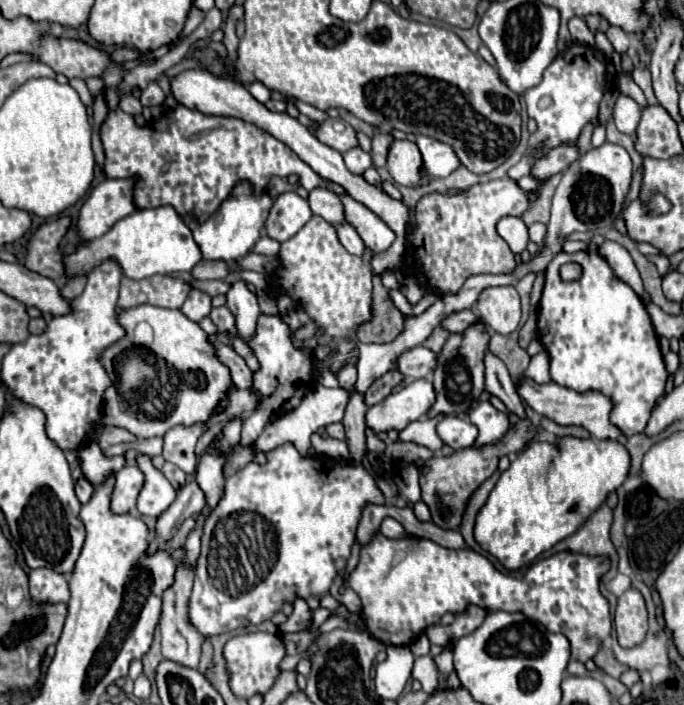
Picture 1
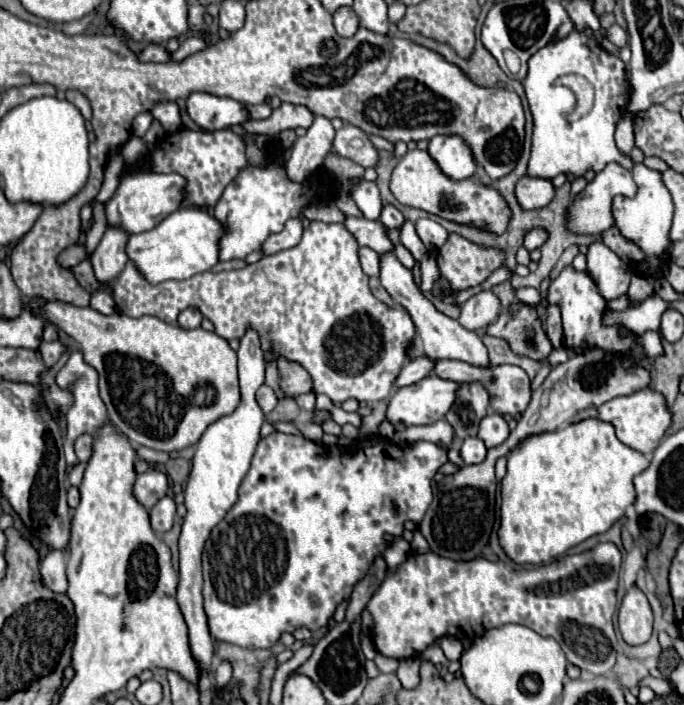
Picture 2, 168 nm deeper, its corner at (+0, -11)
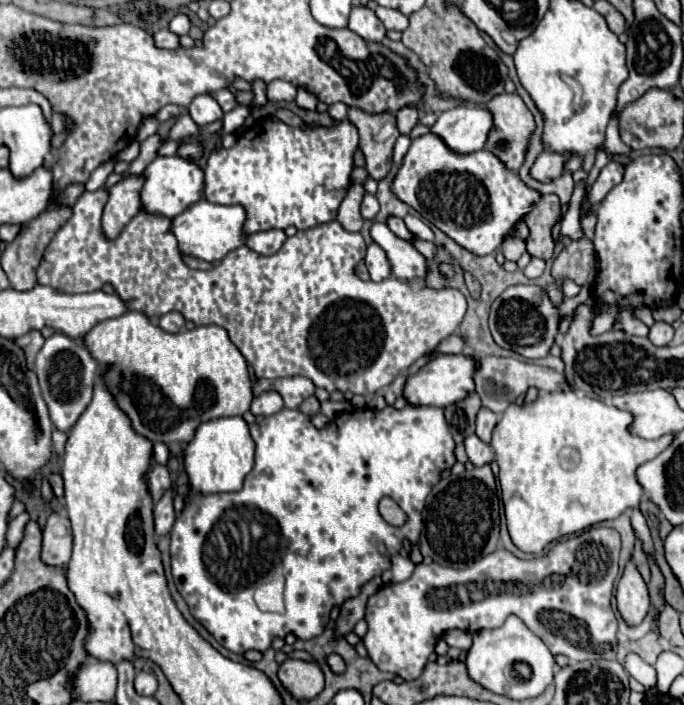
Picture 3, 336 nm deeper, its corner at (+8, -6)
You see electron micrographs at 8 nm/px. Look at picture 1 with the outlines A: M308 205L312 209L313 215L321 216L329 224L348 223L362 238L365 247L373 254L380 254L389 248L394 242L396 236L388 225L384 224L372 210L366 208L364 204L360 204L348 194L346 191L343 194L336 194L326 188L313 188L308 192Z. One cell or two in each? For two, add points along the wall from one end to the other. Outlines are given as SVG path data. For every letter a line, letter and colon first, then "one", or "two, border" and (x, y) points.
A: two, border (337, 194), (342, 204), (345, 222)

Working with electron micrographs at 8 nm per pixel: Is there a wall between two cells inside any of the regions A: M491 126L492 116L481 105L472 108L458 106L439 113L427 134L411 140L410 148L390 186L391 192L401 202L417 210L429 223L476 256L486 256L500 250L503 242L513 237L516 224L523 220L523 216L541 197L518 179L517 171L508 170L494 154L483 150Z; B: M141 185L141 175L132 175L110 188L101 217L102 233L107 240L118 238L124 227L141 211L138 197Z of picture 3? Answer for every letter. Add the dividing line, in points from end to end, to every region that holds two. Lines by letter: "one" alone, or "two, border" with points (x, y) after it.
A: two, border (429, 132), (431, 131), (454, 153), (463, 155), (482, 149)
B: one

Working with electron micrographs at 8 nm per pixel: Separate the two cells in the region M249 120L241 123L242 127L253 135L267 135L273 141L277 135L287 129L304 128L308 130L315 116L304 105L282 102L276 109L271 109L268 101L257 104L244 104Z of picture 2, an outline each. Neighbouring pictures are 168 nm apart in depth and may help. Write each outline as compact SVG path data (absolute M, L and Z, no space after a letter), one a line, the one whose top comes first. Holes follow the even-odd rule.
M268 101L257 104L244 104L249 119L267 119L272 114L273 109L270 108Z
M282 102L282 105L274 109L267 119L249 119L241 125L250 134L267 135L274 141L277 135L287 129L295 130L302 127L308 130L314 118L315 116L308 107Z

